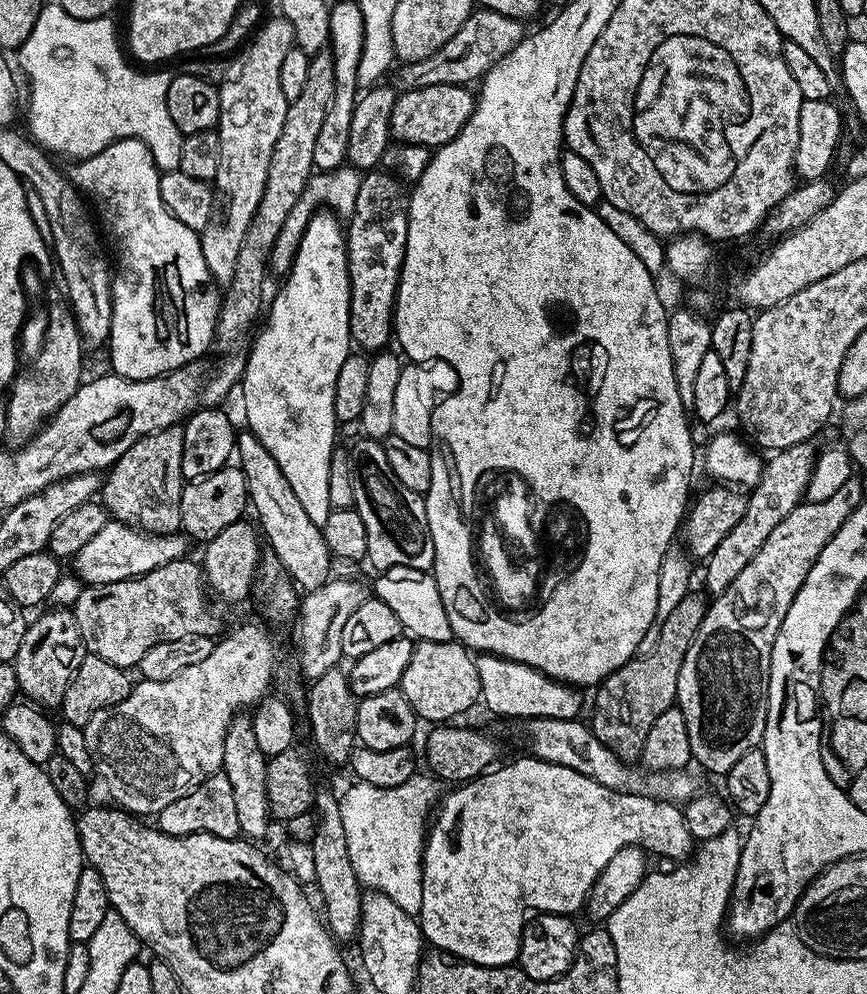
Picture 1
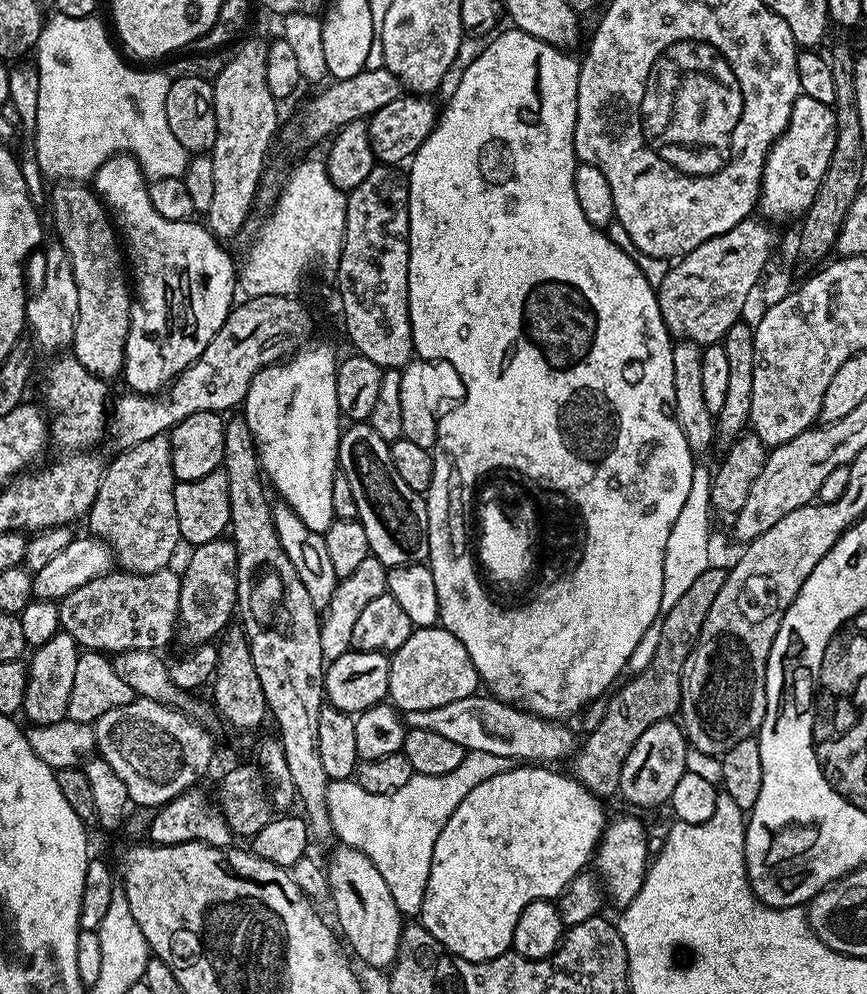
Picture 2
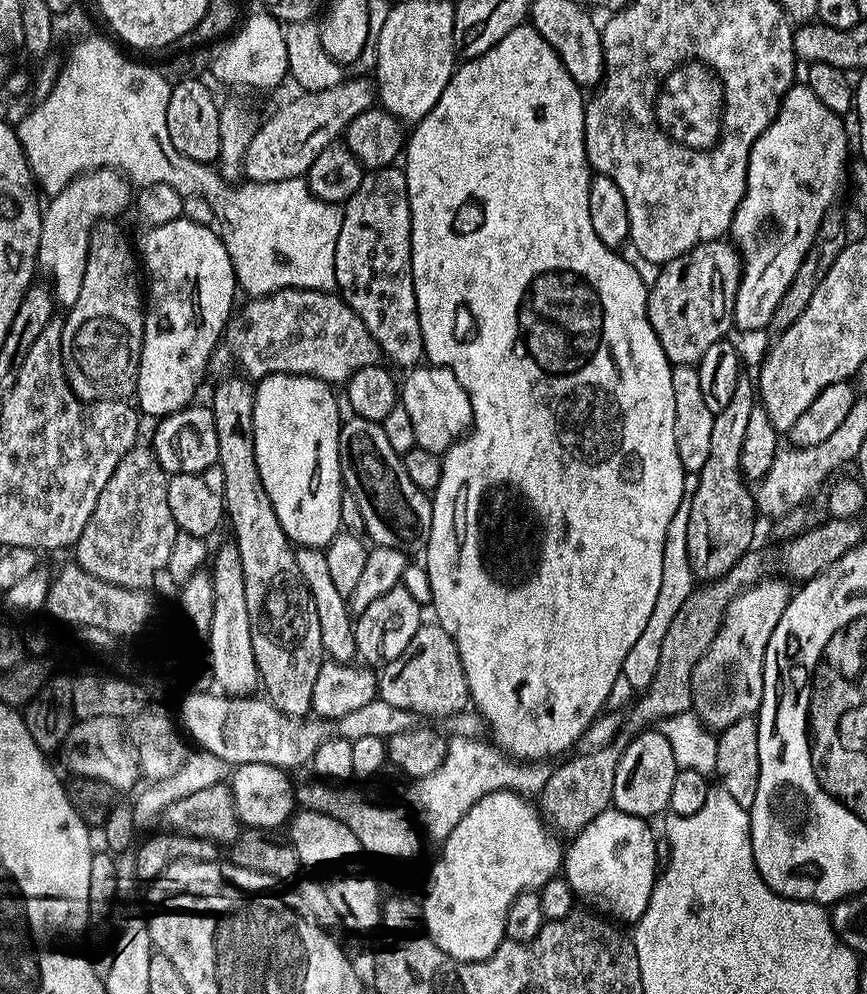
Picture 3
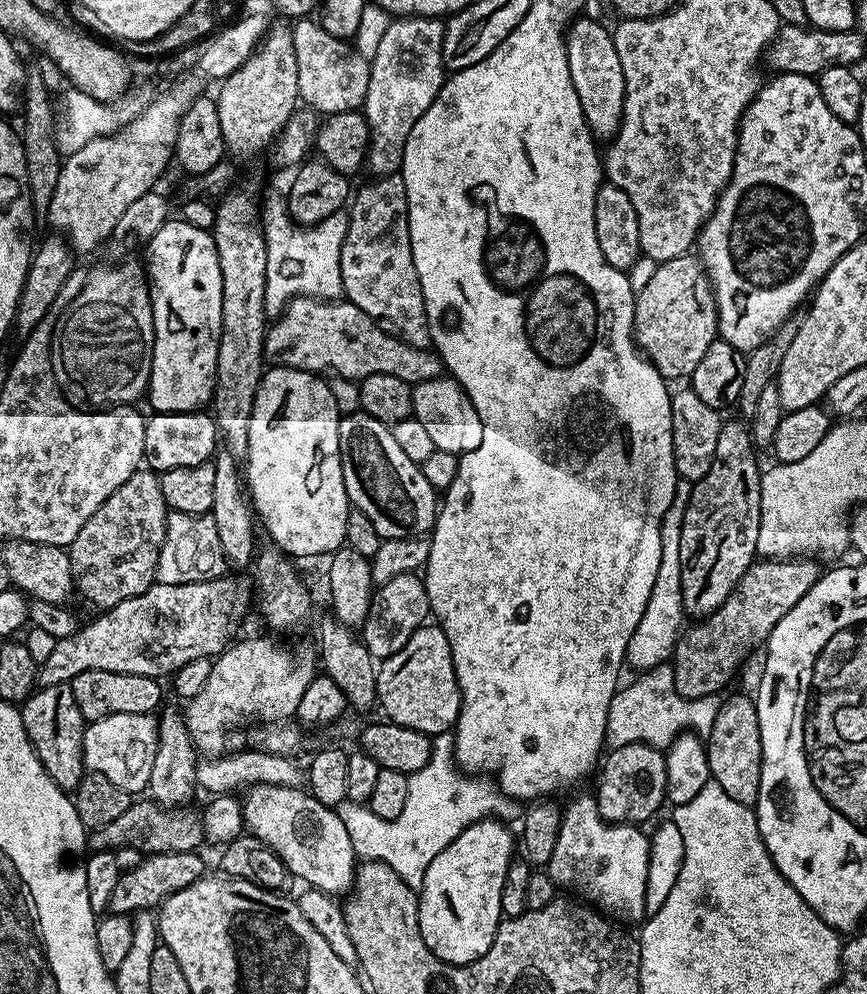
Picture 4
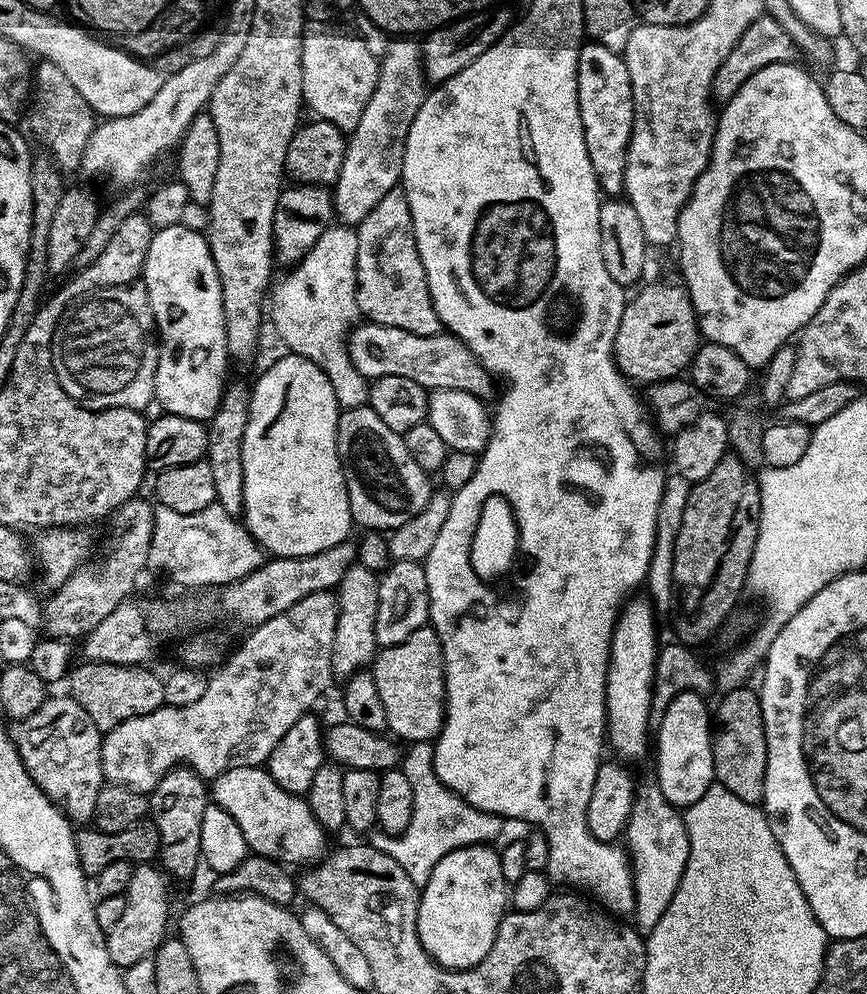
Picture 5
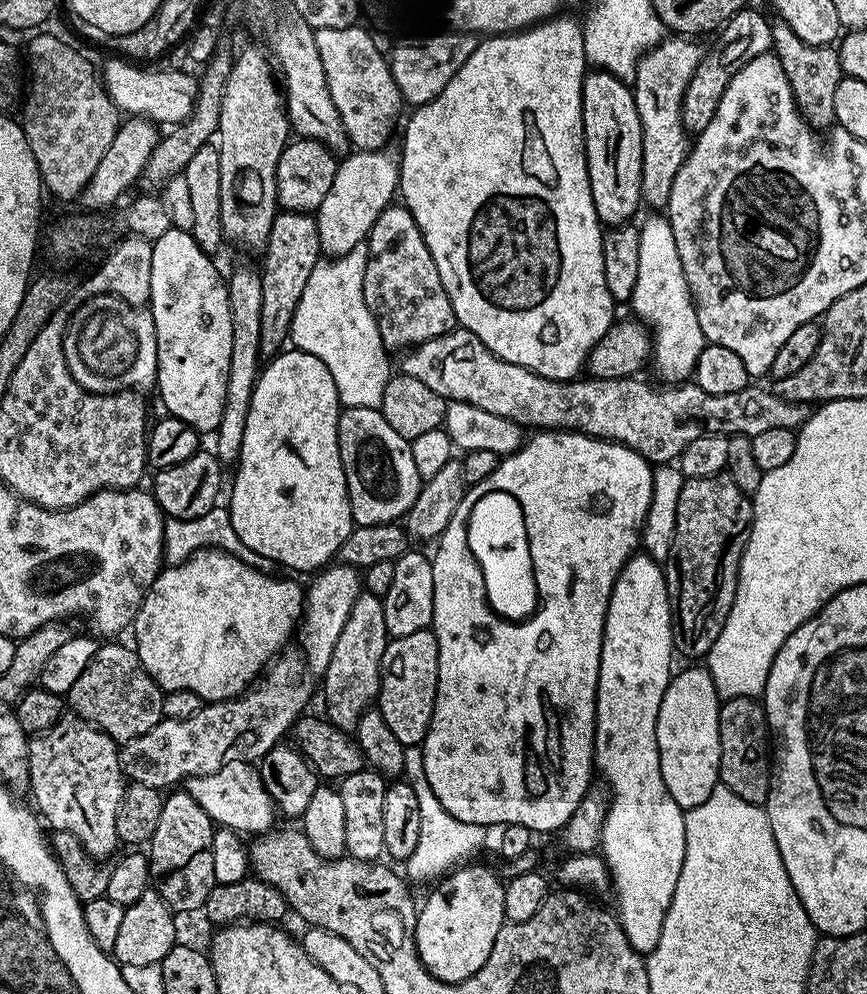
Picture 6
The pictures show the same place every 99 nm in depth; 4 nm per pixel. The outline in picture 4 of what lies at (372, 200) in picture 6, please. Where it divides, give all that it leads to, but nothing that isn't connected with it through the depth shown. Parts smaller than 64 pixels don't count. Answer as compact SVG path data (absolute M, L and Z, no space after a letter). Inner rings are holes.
M411 15L393 19L378 46L378 54L374 54L374 58L370 62L370 82L362 111L368 120L366 168L367 171L372 171L373 177L399 173L404 161L406 138L410 138L410 130L414 130L414 122L418 122L418 118L422 118L422 114L426 114L430 102L434 102L438 90L444 84L446 79L446 69L442 58L444 26L445 21L434 16Z

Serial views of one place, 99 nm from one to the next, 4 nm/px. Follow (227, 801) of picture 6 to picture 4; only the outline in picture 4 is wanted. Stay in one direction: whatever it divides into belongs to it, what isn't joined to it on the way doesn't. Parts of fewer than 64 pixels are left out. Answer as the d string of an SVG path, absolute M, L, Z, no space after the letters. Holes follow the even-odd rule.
M253 784L246 794L248 797L243 797L242 800L243 827L251 835L262 838L262 842L266 842L266 846L270 846L270 850L274 850L278 858L282 858L297 881L305 880L308 888L317 888L320 892L329 894L344 894L353 887L358 857L336 808L328 808L318 802L318 798L314 798L303 787Z

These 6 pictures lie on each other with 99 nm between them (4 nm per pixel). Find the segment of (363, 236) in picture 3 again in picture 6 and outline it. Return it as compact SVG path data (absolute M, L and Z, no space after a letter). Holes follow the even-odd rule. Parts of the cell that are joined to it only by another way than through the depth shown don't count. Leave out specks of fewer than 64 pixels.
M393 202L382 210L367 234L366 243L369 258L362 290L366 306L378 318L385 349L411 350L457 327L450 298L438 278L438 266L434 266L424 235L403 203Z

